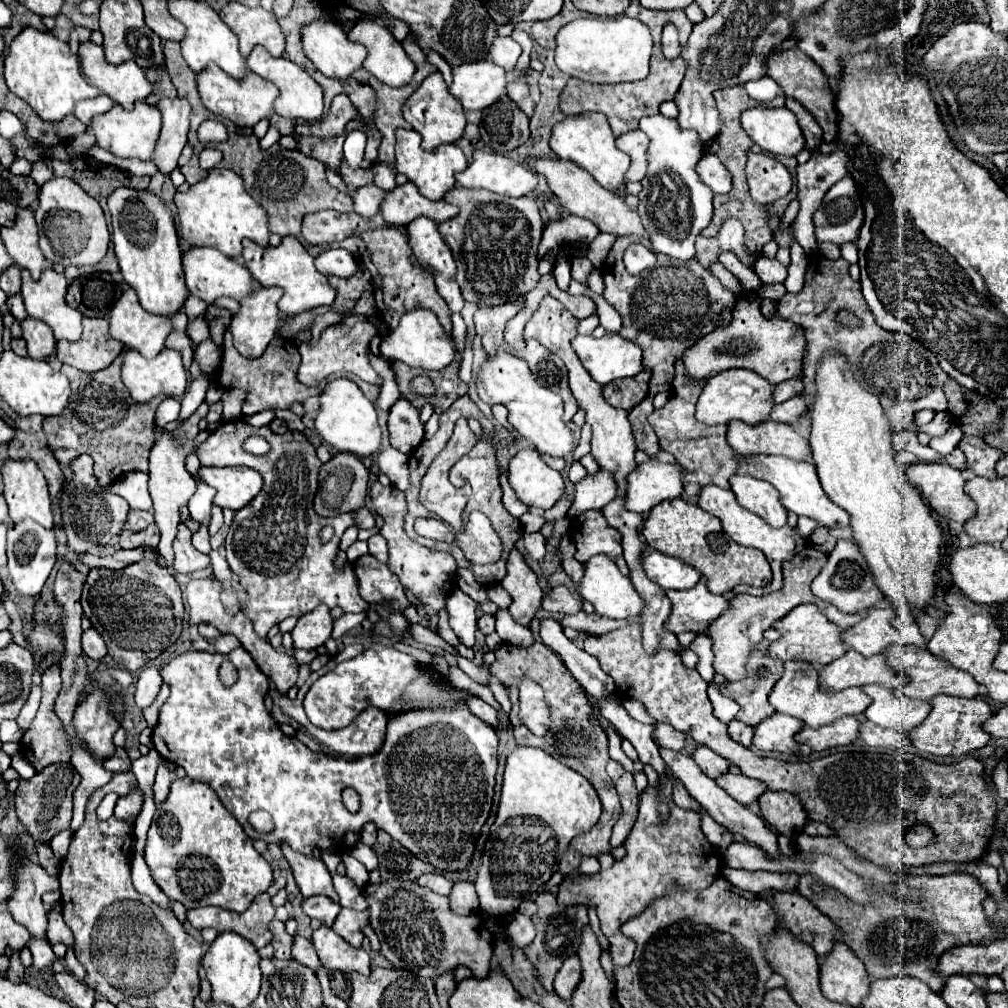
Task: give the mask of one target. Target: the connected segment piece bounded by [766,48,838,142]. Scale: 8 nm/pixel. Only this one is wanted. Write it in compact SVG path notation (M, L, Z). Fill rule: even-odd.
M800 48L772 52L766 58L766 74L782 86L782 90L788 98L798 100L814 116L814 120L820 124L820 128L824 132L824 142L832 142L836 138L838 112L834 110L834 96L830 92L826 76L822 74L818 64L808 54L804 54Z

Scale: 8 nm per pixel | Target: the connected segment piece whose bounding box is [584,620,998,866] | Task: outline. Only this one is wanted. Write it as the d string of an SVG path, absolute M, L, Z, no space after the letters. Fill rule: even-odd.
M632 620L624 628L602 636L588 634L584 650L596 656L602 670L614 678L618 698L642 702L656 722L672 724L698 744L708 746L736 764L742 774L766 782L770 790L796 794L810 820L824 822L838 830L838 838L842 838L848 848L878 866L974 862L984 854L986 842L994 836L996 800L982 780L982 762L974 757L946 765L910 752L892 752L892 756L878 752L836 752L812 762L784 762L758 756L728 736L728 724L718 720L712 712L712 704L706 696L708 684L696 670L684 668L678 652L658 648L654 654L648 654L644 650L640 620ZM918 822L934 830L934 846L926 850L912 850L904 842L906 828Z

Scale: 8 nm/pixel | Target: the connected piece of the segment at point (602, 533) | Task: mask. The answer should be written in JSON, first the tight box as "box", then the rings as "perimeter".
{"box":[570,510,628,576],"perimeter":[[[586,510],[570,524],[570,536],[576,544],[574,558],[588,562],[596,554],[606,554],[616,562],[622,574],[628,576],[628,566],[622,556],[622,538],[618,530],[608,526],[602,510]]]}

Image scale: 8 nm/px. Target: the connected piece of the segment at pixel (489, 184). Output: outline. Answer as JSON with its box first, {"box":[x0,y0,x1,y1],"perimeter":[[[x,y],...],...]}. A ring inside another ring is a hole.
{"box":[456,152,538,196],"perimeter":[[[474,152],[472,164],[456,174],[456,182],[466,188],[484,188],[502,196],[526,196],[536,190],[538,176],[524,164],[502,154]]]}

